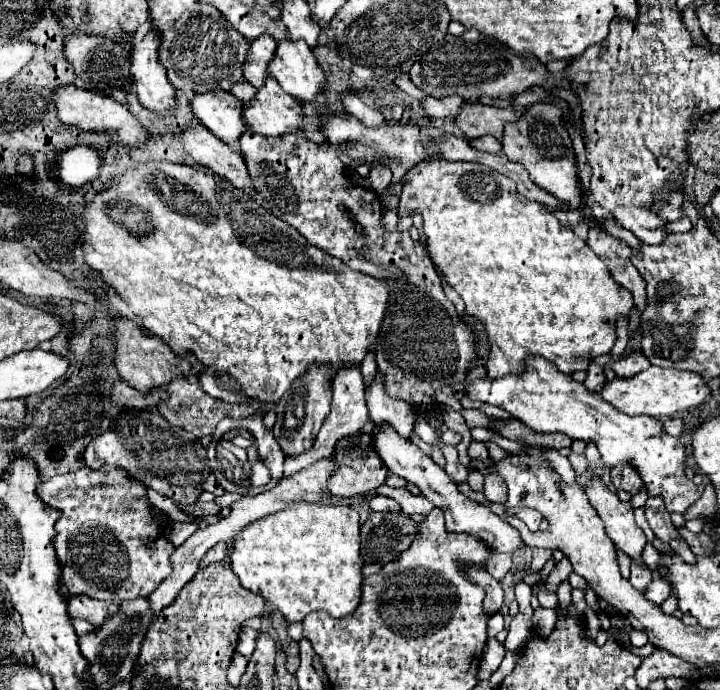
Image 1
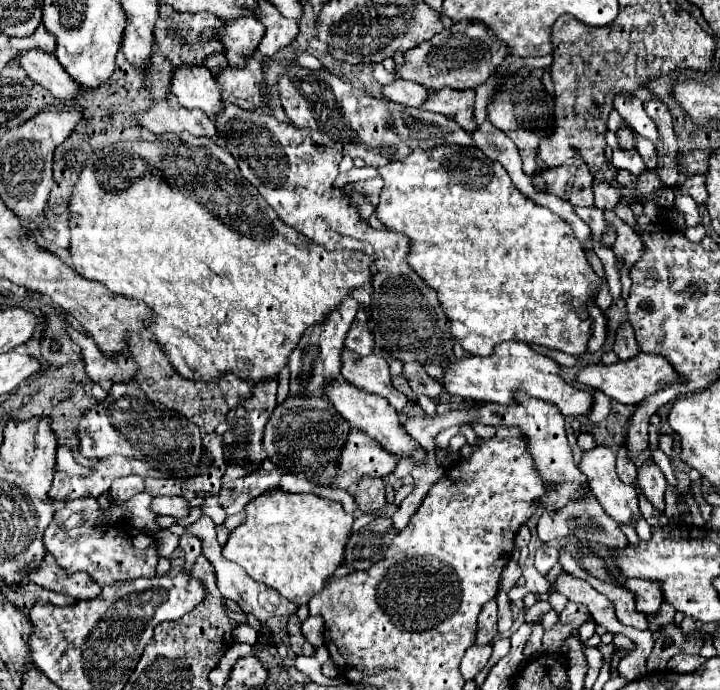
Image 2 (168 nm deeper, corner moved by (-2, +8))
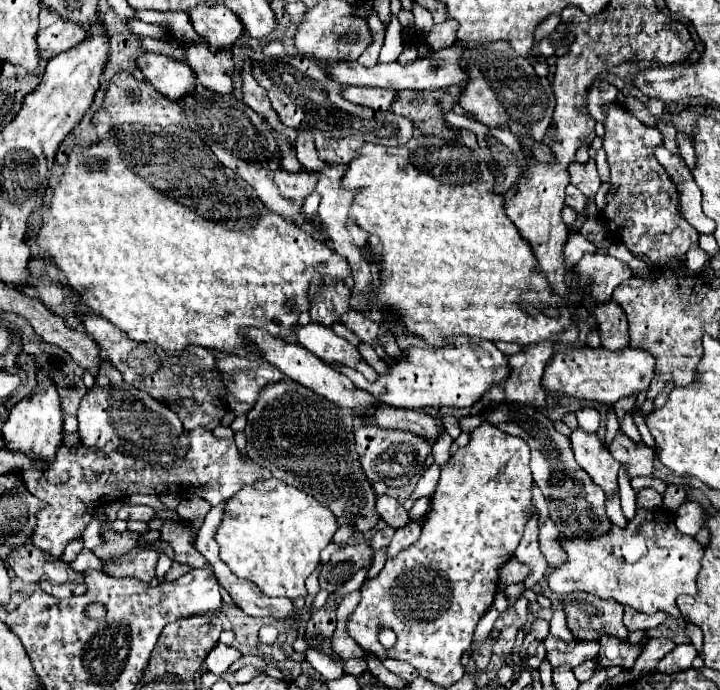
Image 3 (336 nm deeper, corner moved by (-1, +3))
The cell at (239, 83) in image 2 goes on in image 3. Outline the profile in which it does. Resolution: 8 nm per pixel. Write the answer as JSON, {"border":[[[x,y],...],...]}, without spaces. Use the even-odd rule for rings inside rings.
{"border":[[[198,37],[188,45],[186,63],[192,67],[192,71],[198,77],[198,83],[210,91],[232,95],[234,91],[234,59],[230,51],[218,51],[212,53],[208,49],[208,43]]]}

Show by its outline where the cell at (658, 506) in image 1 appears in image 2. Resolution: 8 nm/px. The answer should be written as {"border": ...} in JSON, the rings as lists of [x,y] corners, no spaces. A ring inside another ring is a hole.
{"border":[[[651,460],[643,462],[637,470],[637,478],[639,478],[639,486],[645,492],[645,496],[649,498],[649,502],[657,508],[657,510],[665,510],[665,490],[667,490],[667,480],[663,476],[663,472],[659,470],[659,466]]]}

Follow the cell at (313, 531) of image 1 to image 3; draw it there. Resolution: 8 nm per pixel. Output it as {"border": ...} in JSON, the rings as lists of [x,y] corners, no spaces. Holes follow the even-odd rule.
{"border":[[[262,479],[242,487],[228,501],[216,541],[220,545],[220,559],[234,575],[256,583],[264,595],[294,601],[308,595],[304,581],[318,569],[320,551],[332,541],[336,529],[334,513],[312,495],[278,479]]]}

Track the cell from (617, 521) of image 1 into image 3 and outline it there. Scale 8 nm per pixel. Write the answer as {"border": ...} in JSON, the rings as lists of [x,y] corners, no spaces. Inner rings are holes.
{"border":[[[580,427],[572,431],[570,443],[578,465],[592,477],[596,485],[602,487],[606,497],[614,497],[618,493],[620,463],[616,463],[616,459],[596,435],[590,435]]]}

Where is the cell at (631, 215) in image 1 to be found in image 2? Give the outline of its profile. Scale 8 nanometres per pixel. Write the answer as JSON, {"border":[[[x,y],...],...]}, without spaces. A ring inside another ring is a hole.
{"border":[[[593,180],[593,196],[595,196],[595,206],[601,210],[613,210],[619,202],[617,188],[607,182]]]}

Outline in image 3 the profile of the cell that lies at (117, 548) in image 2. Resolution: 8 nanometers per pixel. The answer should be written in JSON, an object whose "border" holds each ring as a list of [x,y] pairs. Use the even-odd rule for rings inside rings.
{"border":[[[80,551],[78,557],[70,563],[70,567],[76,571],[76,573],[82,573],[86,569],[98,569],[102,571],[102,561],[92,553],[92,551]]]}

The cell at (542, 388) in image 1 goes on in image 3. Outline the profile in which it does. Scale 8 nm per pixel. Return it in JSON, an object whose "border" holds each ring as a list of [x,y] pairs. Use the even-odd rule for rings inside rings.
{"border":[[[456,337],[450,347],[410,347],[404,359],[396,359],[398,365],[392,365],[390,375],[380,377],[370,383],[362,377],[362,373],[338,367],[346,377],[356,383],[356,387],[372,393],[380,403],[390,407],[470,407],[476,403],[492,385],[502,387],[510,375],[508,357],[496,349],[492,341]]]}

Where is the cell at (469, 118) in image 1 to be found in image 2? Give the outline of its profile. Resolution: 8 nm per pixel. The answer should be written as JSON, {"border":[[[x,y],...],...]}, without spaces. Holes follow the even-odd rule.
{"border":[[[449,88],[433,90],[421,104],[421,110],[453,118],[465,132],[473,134],[477,130],[477,124],[473,122],[473,102],[471,102],[471,98],[475,98],[473,94],[475,94],[473,90],[449,90]]]}

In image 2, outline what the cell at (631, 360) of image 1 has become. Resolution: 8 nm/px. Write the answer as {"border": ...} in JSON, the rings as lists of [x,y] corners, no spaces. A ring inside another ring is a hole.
{"border":[[[627,320],[621,322],[621,326],[619,326],[619,330],[617,330],[617,338],[615,338],[613,350],[615,350],[615,354],[617,354],[621,360],[629,360],[629,358],[633,358],[637,352],[641,352],[639,346],[637,346],[637,342],[635,342],[633,328],[631,328],[631,324],[629,324]]]}

